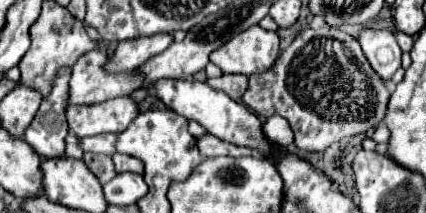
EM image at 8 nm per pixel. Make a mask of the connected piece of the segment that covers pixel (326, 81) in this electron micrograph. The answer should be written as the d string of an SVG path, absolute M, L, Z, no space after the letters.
M326 26L318 30L304 28L294 38L294 42L280 52L280 58L274 62L270 70L250 76L250 86L242 96L242 100L258 116L264 118L272 114L284 116L294 130L294 144L308 152L322 152L346 136L364 134L366 130L372 130L384 120L390 90L386 82L372 70L366 56L362 54L354 56L348 52L350 52L348 46L330 46L330 48L326 46Z

